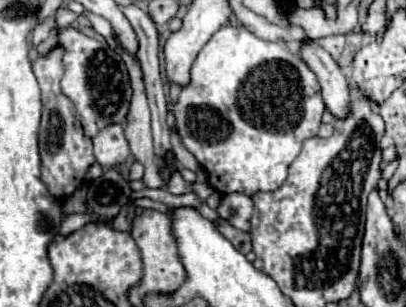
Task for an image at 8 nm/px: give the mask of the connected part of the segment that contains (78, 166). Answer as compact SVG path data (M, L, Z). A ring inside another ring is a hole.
M53 47L45 55L39 55L33 61L33 73L41 87L41 101L43 101L43 115L41 115L41 127L39 127L39 155L41 155L41 181L47 185L49 193L63 201L69 195L77 191L77 187L83 183L87 169L95 163L91 139L85 135L75 107L69 97L61 91L61 77L65 73L63 69L63 47Z

